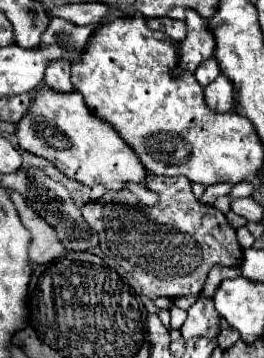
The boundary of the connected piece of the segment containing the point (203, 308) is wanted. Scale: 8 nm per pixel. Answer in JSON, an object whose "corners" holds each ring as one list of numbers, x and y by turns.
{"corners":[[200,295,198,301,188,309,188,319,182,325,182,337,208,337,214,339,218,335,218,311,210,297]]}

